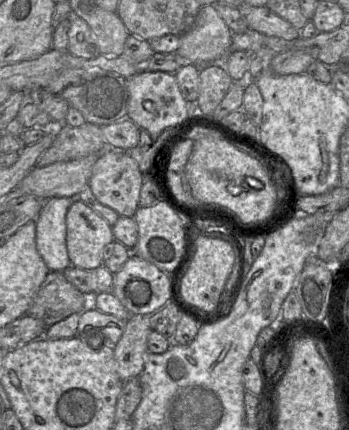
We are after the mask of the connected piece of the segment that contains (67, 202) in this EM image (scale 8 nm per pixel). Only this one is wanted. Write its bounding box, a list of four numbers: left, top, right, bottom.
[36,196,77,271]

